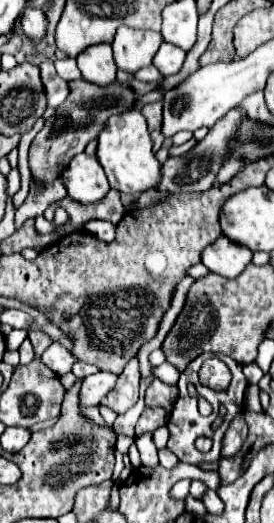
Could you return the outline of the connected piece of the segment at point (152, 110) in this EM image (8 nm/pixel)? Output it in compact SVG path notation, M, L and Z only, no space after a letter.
M156 101L156 103L148 103L142 107L142 115L146 117L148 121L148 129L150 129L150 135L153 141L154 152L157 152L164 141L162 133L160 133L160 127L162 127L162 101Z

